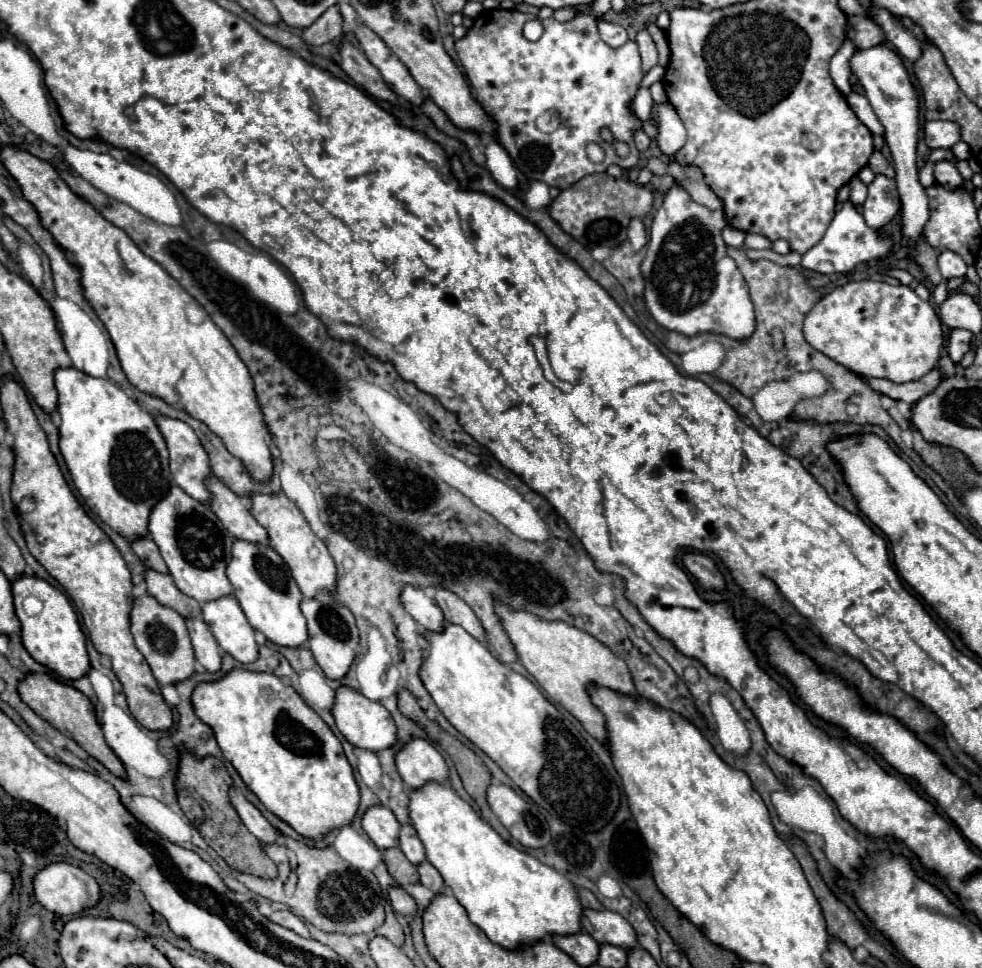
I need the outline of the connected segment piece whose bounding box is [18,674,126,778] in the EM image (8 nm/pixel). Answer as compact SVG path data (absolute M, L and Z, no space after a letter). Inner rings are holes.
M28 674L24 682L20 682L18 686L20 698L46 722L50 722L56 730L60 730L64 736L70 736L72 740L76 740L92 758L96 758L100 764L104 764L114 776L118 778L126 778L126 768L124 764L118 760L118 756L112 752L112 748L108 748L102 728L98 724L96 718L96 708L94 704L76 688L66 686L46 674Z

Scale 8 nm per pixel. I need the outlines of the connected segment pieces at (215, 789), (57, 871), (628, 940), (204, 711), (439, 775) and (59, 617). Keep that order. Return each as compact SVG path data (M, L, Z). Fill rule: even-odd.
M182 754L176 788L182 812L200 830L206 844L214 848L232 870L254 874L260 878L276 878L276 864L266 856L262 844L242 824L236 808L230 802L228 790L232 788L232 778L228 776L228 770L222 760L212 756L192 758L190 754Z
M54 862L48 864L46 868L38 870L32 878L34 884L34 898L50 912L58 916L70 916L70 914L80 914L84 908L92 908L100 900L100 886L92 876L88 876L84 870L80 870L74 864L68 862Z
M584 910L582 914L584 932L590 934L598 944L612 944L624 950L632 950L638 944L636 930L616 912L610 910Z
M232 670L224 680L198 684L192 694L192 704L196 716L214 730L222 756L236 768L244 784L258 796L268 812L290 824L300 836L316 842L324 840L330 832L352 824L352 818L360 808L360 790L354 780L354 770L340 740L328 724L306 706L290 684L284 684L278 676L266 672Z
M414 738L396 756L398 772L410 790L418 790L428 782L450 786L450 770L442 754L426 740Z
M22 576L16 582L12 582L14 592L14 606L16 614L22 622L22 644L28 650L28 654L42 666L50 668L54 674L58 674L64 680L78 680L90 672L90 658L86 652L86 636L78 624L78 616L68 602L68 598L50 586L48 582L40 578ZM26 596L36 596L44 602L44 610L38 616L28 616L22 608L22 602Z

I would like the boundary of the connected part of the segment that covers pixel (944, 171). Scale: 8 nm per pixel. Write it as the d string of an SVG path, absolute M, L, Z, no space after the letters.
M940 160L934 164L934 178L938 184L942 184L944 188L952 190L952 188L960 188L962 186L962 176L960 172L956 170L956 166L948 160Z

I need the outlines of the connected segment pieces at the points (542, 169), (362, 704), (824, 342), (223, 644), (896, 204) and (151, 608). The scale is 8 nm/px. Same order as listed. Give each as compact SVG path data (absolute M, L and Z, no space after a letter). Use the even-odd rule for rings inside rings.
M484 10L478 18L474 18L474 24L466 32L466 36L456 40L456 54L466 70L466 78L472 86L474 98L482 104L486 114L498 124L496 140L508 150L516 168L528 180L538 180L560 190L572 186L576 180L592 172L604 172L610 164L618 164L624 170L634 168L640 158L640 152L634 146L634 132L642 128L642 120L632 112L630 104L644 78L638 44L628 40L618 50L610 48L598 34L598 20L584 14L564 24L554 18L542 20L544 32L540 40L530 42L522 34L522 28L528 20L534 20L534 16L524 14L520 10ZM602 128L608 128L614 140L622 140L630 146L628 158L618 158L614 146L602 140ZM588 142L598 142L606 150L604 162L594 164L588 160Z
M348 686L338 688L332 714L334 714L338 730L352 746L358 746L358 748L364 748L364 750L370 750L376 754L376 752L382 752L396 744L396 724L390 716L390 712L382 704L368 700L366 696L362 696L360 692L354 692Z
M862 280L848 282L830 294L826 294L806 316L804 320L804 336L808 344L828 358L844 364L848 370L864 376L864 378L886 378L892 382L910 382L920 380L932 368L936 368L940 360L940 350L944 346L946 334L942 330L942 322L936 310L920 300L916 292L908 286L892 286L886 282Z
M224 596L202 604L202 618L210 626L220 648L234 660L240 664L250 664L258 658L254 630L234 596Z
M878 174L868 186L868 198L862 206L862 216L870 228L886 226L900 210L900 196L896 182Z
M144 596L134 602L130 620L132 620L132 636L136 640L136 648L144 654L146 662L150 664L160 684L178 684L188 680L196 672L194 668L196 658L190 644L186 620L178 612L158 604L156 598L152 596Z

